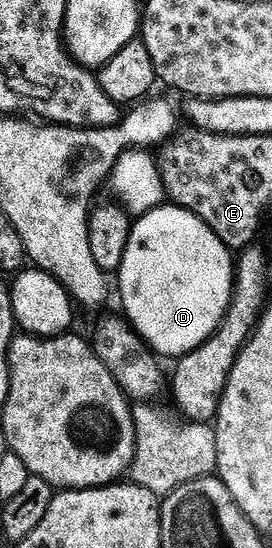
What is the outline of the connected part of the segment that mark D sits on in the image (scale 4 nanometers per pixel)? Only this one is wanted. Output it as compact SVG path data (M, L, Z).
M174 205L156 207L134 220L129 245L125 249L125 261L117 272L119 295L127 310L125 318L144 343L160 356L187 355L206 343L226 317L231 292L235 290L236 270L232 252L220 241L217 233L213 233L213 229L209 229L209 225L201 222L194 213Z

